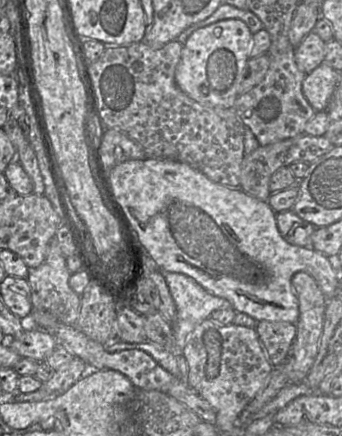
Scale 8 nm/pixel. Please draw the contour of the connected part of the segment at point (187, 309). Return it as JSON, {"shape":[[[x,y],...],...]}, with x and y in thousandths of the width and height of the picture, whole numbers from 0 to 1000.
{"shape":[[[480,626],[485,649],[512,693],[518,718],[506,736],[506,810],[523,810],[570,750],[646,706],[678,704],[649,681],[599,665],[564,638],[529,626]]]}

